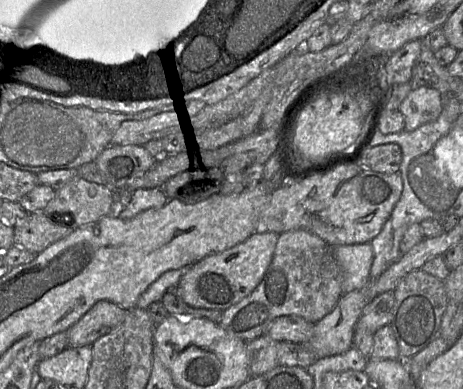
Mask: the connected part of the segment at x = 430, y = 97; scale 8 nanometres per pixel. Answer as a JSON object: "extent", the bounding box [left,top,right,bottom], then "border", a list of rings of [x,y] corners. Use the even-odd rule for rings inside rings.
{"extent":[399,87,444,131],"border":[[[419,87],[403,100],[399,112],[404,116],[405,129],[414,131],[420,126],[435,121],[441,114],[444,95],[436,89]]]}

